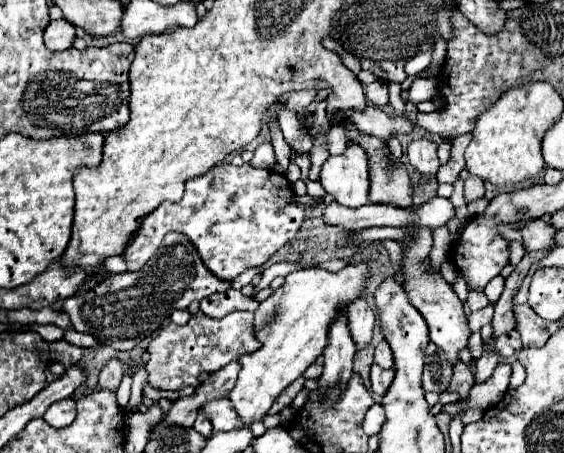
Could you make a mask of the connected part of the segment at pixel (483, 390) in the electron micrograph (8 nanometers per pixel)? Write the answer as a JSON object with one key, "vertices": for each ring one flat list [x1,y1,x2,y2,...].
{"vertices":[[505,362,497,364,497,368,493,370,493,374,487,382,471,388,467,406,489,408,489,406,495,406,497,402,501,402,505,390,509,388,509,378,511,378,511,366]]}

